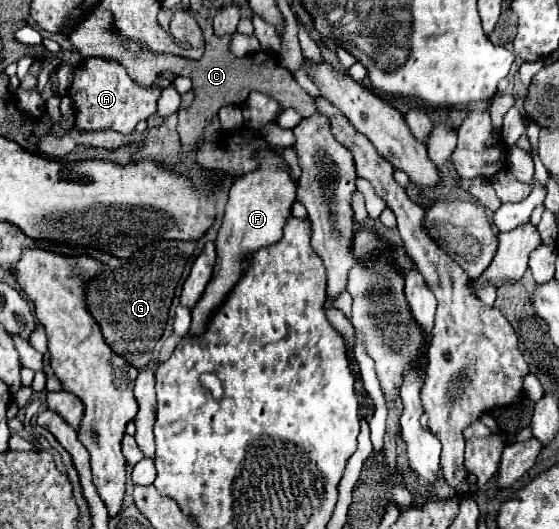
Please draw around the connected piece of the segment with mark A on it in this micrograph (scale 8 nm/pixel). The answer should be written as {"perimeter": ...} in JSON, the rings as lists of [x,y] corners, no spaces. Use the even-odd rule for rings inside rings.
{"perimeter":[[[90,58],[82,62],[82,66],[74,72],[74,82],[68,90],[76,106],[78,128],[82,130],[108,128],[120,134],[130,134],[140,120],[148,120],[156,112],[156,100],[160,96],[160,88],[142,88],[134,84],[120,64],[108,62],[102,58]],[[84,64],[86,64],[86,70],[82,70]]]}

